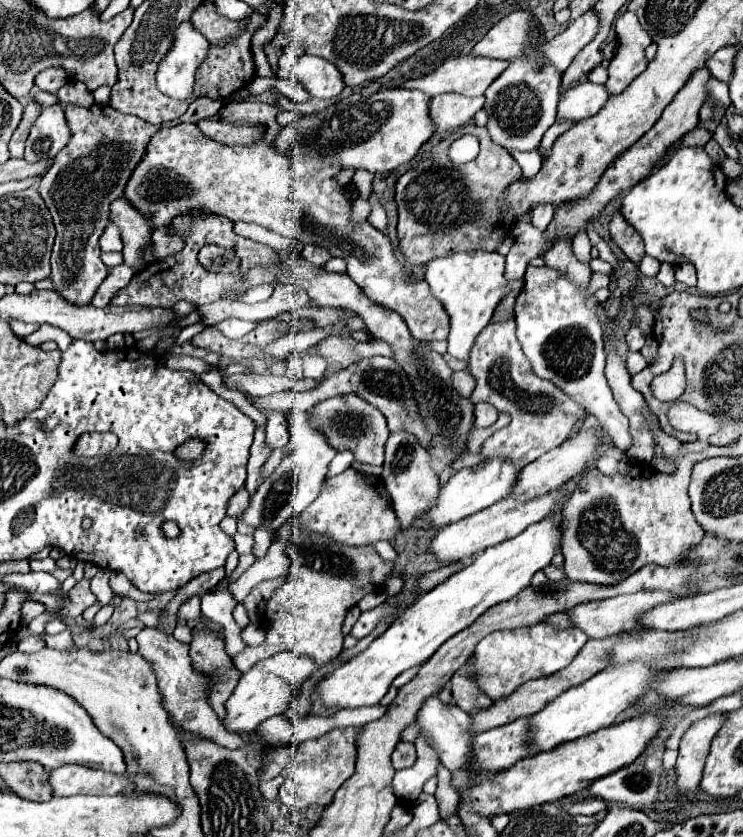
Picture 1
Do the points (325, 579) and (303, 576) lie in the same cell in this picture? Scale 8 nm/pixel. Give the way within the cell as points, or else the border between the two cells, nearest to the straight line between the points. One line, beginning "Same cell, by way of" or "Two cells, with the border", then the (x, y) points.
Same cell, by way of (314, 579)

